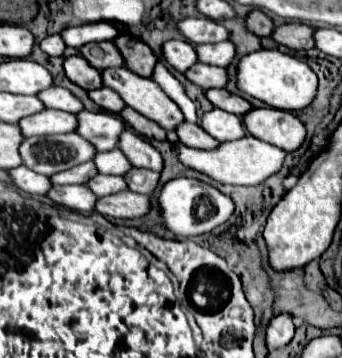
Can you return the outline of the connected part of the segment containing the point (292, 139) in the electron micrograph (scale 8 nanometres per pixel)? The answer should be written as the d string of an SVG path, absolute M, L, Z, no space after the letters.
M272 107L252 109L248 115L244 115L244 125L250 135L288 153L297 150L306 139L306 127L290 111Z

